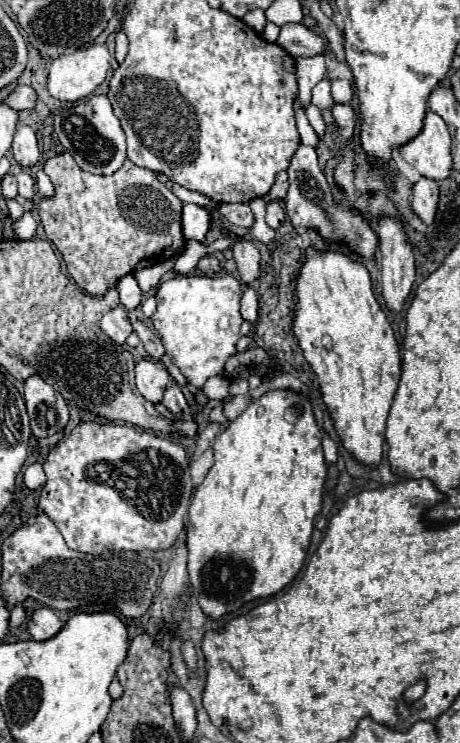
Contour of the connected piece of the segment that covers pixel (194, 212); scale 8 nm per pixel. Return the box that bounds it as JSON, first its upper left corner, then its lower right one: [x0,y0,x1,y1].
[182,204,212,240]

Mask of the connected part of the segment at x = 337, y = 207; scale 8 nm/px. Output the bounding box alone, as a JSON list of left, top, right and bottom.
[284,146,378,260]

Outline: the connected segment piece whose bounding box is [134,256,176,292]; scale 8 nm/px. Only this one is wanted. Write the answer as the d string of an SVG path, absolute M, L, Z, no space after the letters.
M176 256L170 258L170 260L166 260L166 262L162 262L162 264L154 264L154 266L150 266L150 268L144 268L144 270L134 272L134 278L136 278L136 282L140 284L140 290L142 290L142 292L154 290L154 288L158 286L158 282L160 282L162 274L166 274L166 272L172 270L174 262L176 262Z

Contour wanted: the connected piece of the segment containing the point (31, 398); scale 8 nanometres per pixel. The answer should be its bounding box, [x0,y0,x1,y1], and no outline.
[24,376,68,438]

